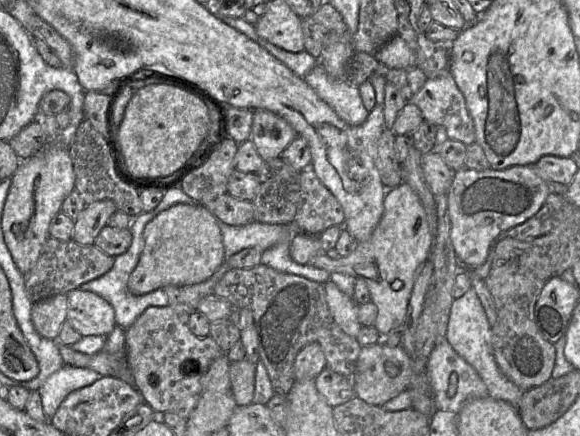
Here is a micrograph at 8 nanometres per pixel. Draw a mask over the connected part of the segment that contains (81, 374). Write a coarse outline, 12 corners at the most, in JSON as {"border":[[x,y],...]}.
{"border":[[69,364],[38,389],[47,420],[71,392],[101,377]]}

